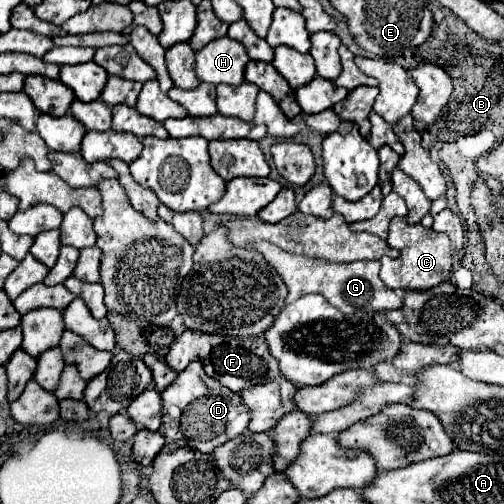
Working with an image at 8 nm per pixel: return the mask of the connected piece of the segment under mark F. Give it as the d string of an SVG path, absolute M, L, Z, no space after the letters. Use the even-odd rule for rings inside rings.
M184 330L180 336L174 338L170 352L166 354L166 364L172 370L182 372L194 360L202 360L206 374L216 378L222 386L230 388L232 392L242 392L244 388L252 388L254 384L264 384L280 376L280 368L268 352L268 344L264 344L264 334L254 338L248 336L248 340L244 340L238 336Z

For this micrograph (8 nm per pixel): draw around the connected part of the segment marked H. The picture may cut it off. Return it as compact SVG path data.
M224 36L212 40L196 52L196 76L200 82L218 85L240 85L244 79L244 68L250 62L246 48Z

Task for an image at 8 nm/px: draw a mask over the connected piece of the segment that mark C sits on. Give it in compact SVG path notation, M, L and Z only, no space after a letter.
M392 218L386 242L390 248L400 250L400 256L396 260L380 260L380 278L388 288L424 292L448 278L452 266L452 244L446 234L438 234L432 228L424 228L422 224L408 224L406 218Z

